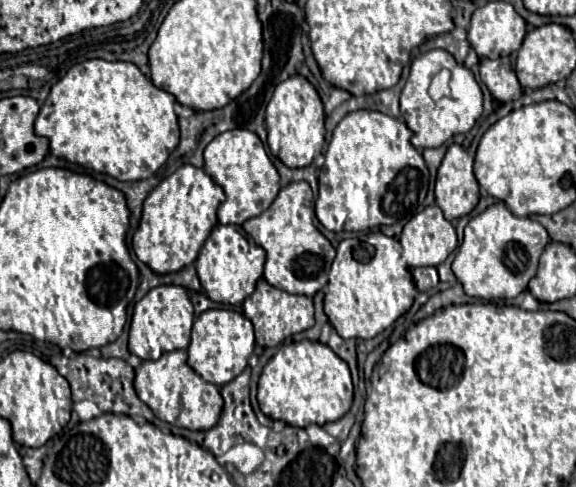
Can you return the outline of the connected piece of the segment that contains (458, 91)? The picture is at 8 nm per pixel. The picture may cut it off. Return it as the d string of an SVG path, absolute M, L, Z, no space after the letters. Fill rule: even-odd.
M429 50L421 58L413 60L409 80L401 94L401 106L403 106L403 120L413 130L413 146L417 150L425 148L439 148L443 142L447 142L455 134L465 134L473 128L477 118L483 110L483 96L481 88L475 82L475 76L471 70L467 70L463 64L457 64L455 58L445 50ZM443 68L451 70L451 94L453 98L441 98L433 100L427 92L431 78L441 72Z

